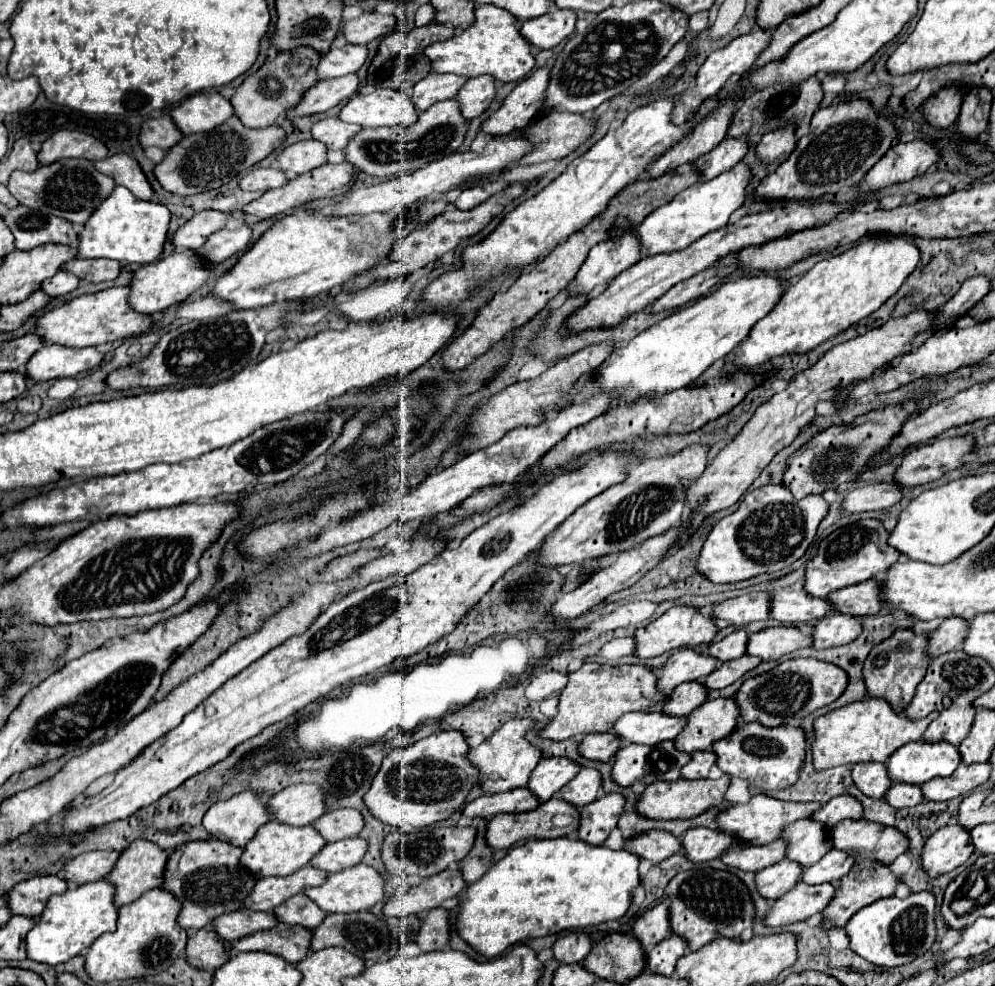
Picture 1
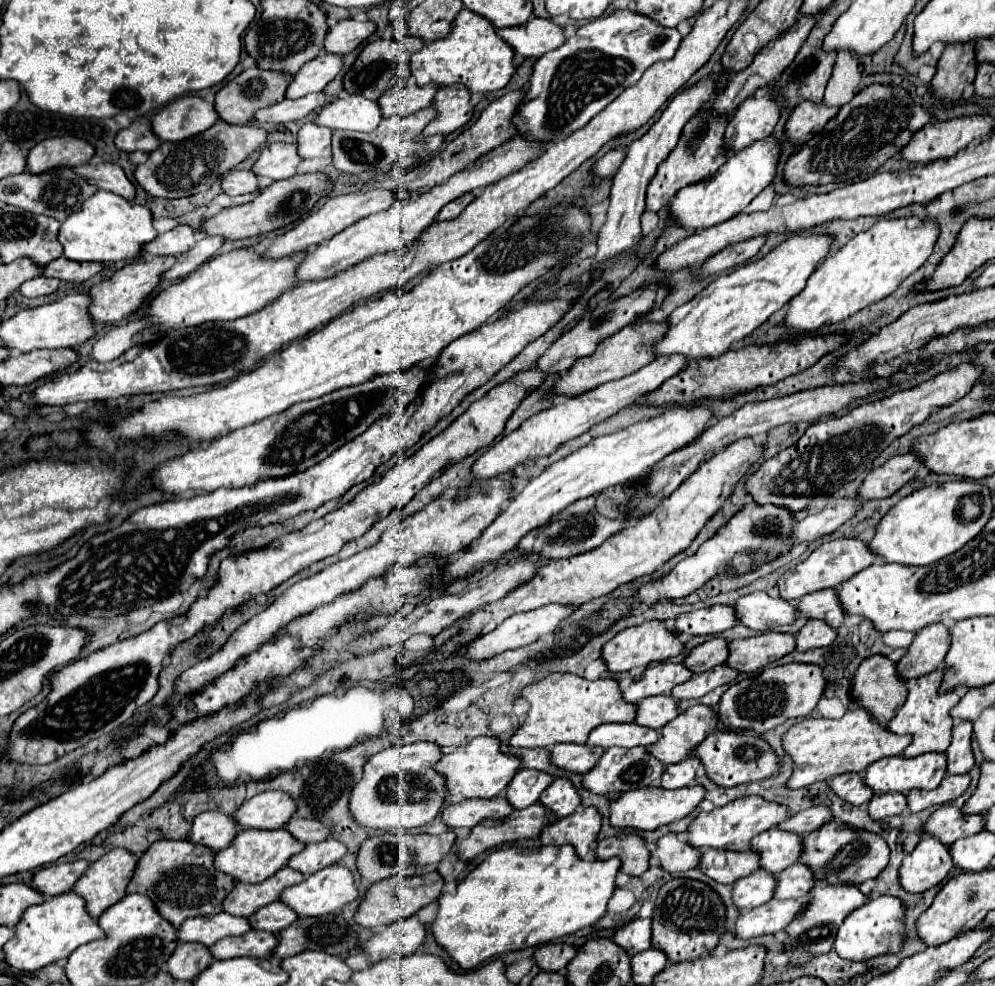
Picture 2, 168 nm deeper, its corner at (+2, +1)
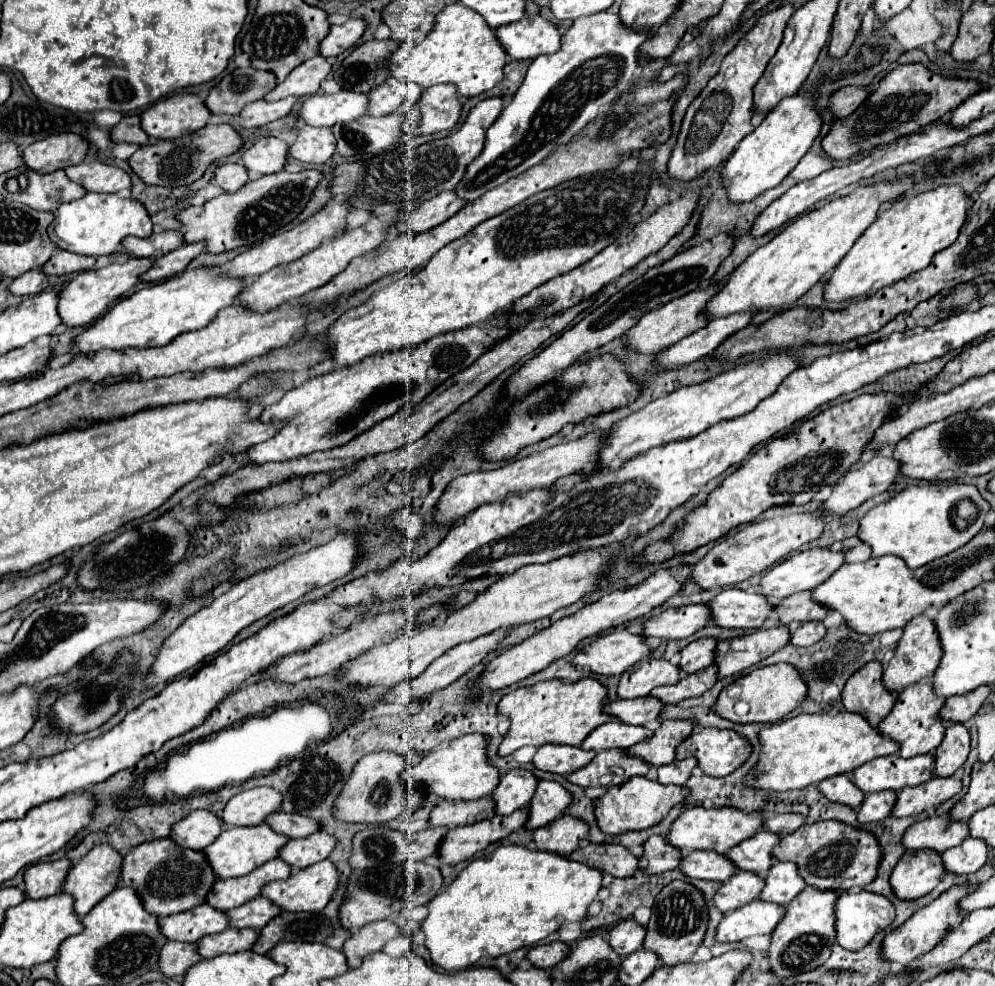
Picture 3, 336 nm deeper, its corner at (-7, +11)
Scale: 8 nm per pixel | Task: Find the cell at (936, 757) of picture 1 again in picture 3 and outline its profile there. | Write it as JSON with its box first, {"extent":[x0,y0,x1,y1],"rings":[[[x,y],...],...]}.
{"extent":[852,754,934,792],"rings":[[[920,754],[914,758],[902,756],[880,756],[852,772],[854,784],[866,792],[880,790],[902,790],[904,786],[918,786],[934,778],[934,754]]]}

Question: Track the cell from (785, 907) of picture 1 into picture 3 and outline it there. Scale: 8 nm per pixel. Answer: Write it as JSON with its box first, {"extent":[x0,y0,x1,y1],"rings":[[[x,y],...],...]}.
{"extent":[716,900,786,942],"rings":[[[754,900],[726,914],[724,920],[718,924],[716,938],[720,942],[740,942],[748,936],[770,934],[780,924],[784,914],[786,908],[782,904]]]}

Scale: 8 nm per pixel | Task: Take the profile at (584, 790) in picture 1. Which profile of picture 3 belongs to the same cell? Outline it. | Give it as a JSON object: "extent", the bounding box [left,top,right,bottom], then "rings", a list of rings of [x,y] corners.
{"extent":[526,780,572,830],"rings":[[[542,780],[530,802],[530,818],[526,822],[526,828],[536,830],[540,826],[546,826],[548,822],[564,814],[570,804],[572,804],[572,794],[562,784]]]}

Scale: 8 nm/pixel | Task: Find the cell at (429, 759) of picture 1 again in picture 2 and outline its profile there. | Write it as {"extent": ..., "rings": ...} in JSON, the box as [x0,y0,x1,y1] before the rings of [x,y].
{"extent":[349,742,447,832],"rings":[[[415,742],[407,746],[393,746],[387,750],[381,750],[379,754],[371,756],[367,764],[363,766],[363,778],[357,782],[349,796],[349,810],[351,818],[365,828],[383,830],[383,832],[395,832],[395,830],[413,830],[429,824],[441,810],[443,800],[447,796],[445,792],[445,780],[441,774],[433,770],[433,764],[441,758],[441,748],[431,742]]]}

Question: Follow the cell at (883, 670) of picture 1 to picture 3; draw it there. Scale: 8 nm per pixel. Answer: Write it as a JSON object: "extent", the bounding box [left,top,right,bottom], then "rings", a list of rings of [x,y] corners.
{"extent":[842,660,898,726],"rings":[[[872,660],[848,678],[842,692],[844,708],[866,716],[872,726],[878,726],[898,700],[898,692],[882,686],[882,672],[884,666]]]}

